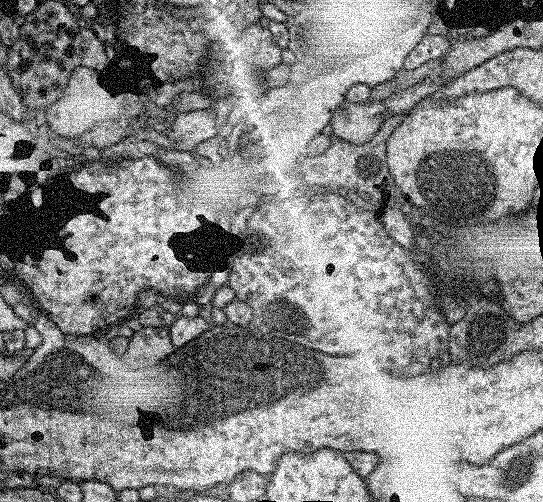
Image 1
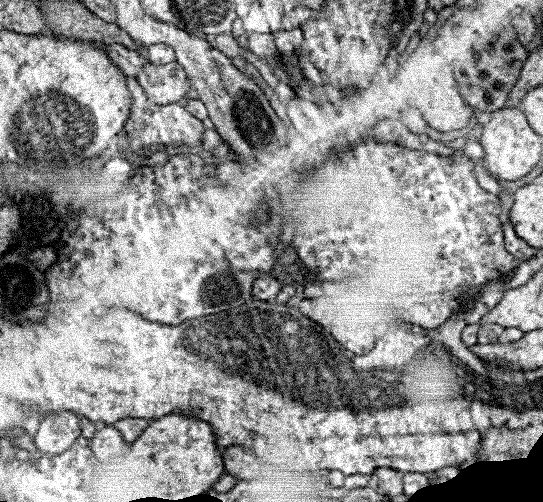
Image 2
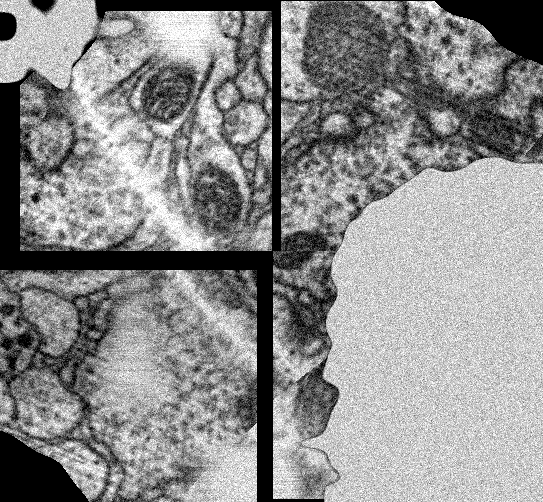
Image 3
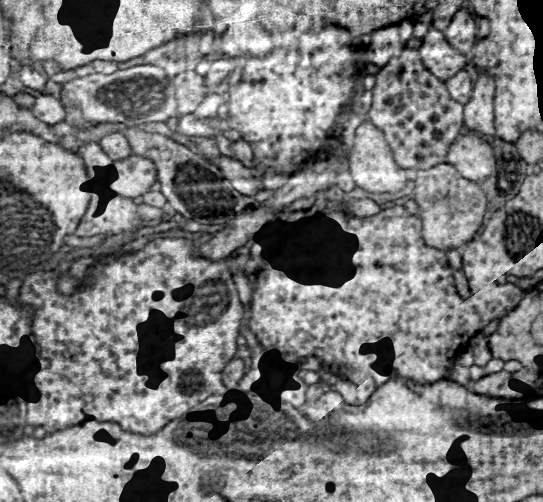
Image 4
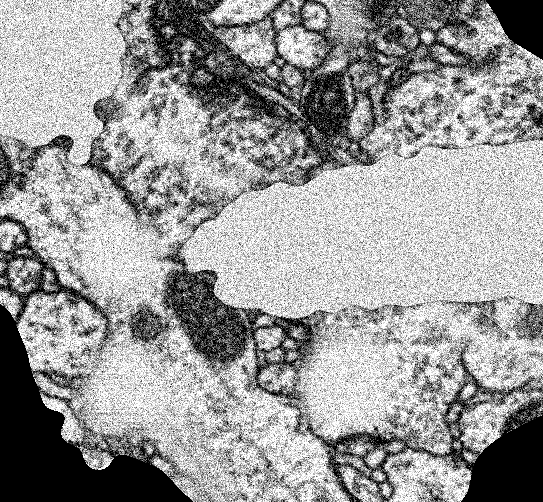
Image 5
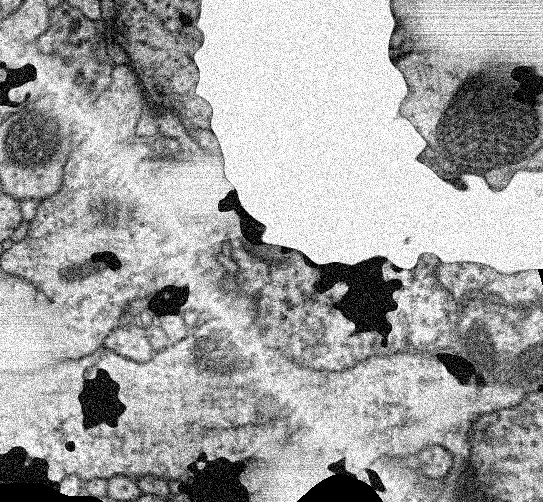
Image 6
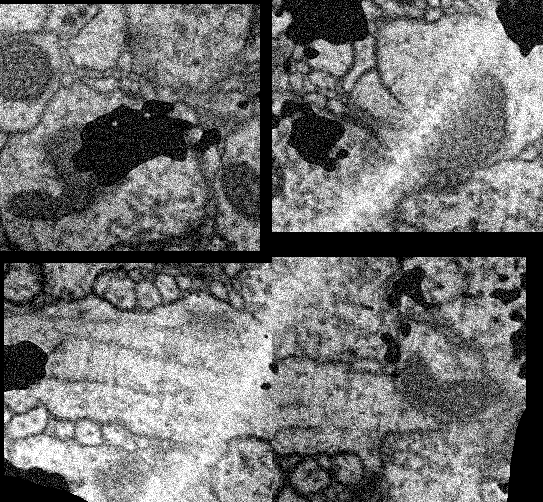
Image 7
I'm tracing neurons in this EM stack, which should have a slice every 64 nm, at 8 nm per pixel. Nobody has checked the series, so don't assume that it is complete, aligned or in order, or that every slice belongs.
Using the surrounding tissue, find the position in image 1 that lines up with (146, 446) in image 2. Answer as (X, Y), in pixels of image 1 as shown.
(342, 480)

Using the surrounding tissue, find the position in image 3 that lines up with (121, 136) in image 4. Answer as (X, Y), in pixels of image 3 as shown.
(213, 99)

